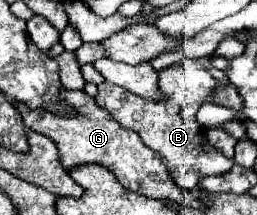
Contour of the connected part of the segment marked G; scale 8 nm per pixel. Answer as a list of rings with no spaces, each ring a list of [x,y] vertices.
[[[62,89],[62,97],[74,107],[74,115],[70,117],[60,117],[54,115],[46,109],[26,109],[22,107],[22,103],[16,103],[16,109],[22,115],[22,123],[24,127],[42,133],[46,137],[50,137],[56,147],[58,147],[58,155],[60,155],[60,163],[66,171],[70,171],[72,167],[78,165],[86,165],[86,163],[98,163],[106,169],[110,169],[118,183],[134,193],[140,193],[144,197],[152,197],[152,199],[182,199],[182,191],[180,187],[174,183],[172,175],[168,173],[166,165],[158,159],[158,155],[148,149],[142,139],[138,139],[138,135],[134,135],[134,131],[128,131],[124,127],[118,127],[118,121],[106,113],[104,109],[100,109],[94,101],[94,97],[86,95],[84,91],[66,91]]]

